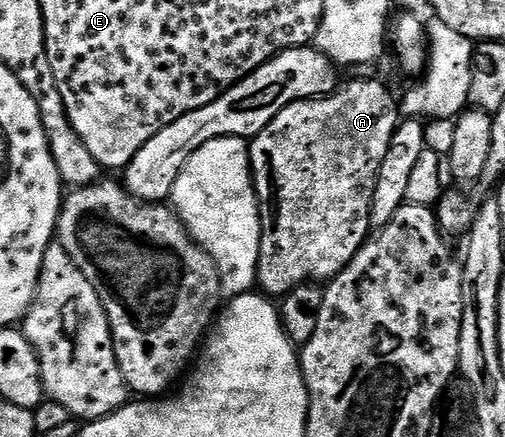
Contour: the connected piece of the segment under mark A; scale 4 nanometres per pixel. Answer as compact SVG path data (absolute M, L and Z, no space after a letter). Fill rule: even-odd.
M352 80L349 84L341 83L331 96L319 98L296 98L285 103L284 109L275 116L258 135L251 137L248 146L248 157L252 163L252 184L256 187L256 200L260 203L260 249L258 250L258 270L256 282L259 291L269 298L283 298L294 289L309 282L327 282L339 274L343 268L358 254L358 250L370 235L370 198L374 198L374 182L378 182L378 170L382 166L382 158L386 158L386 150L390 146L390 138L394 138L394 130L402 119L398 100L384 84L376 80Z

